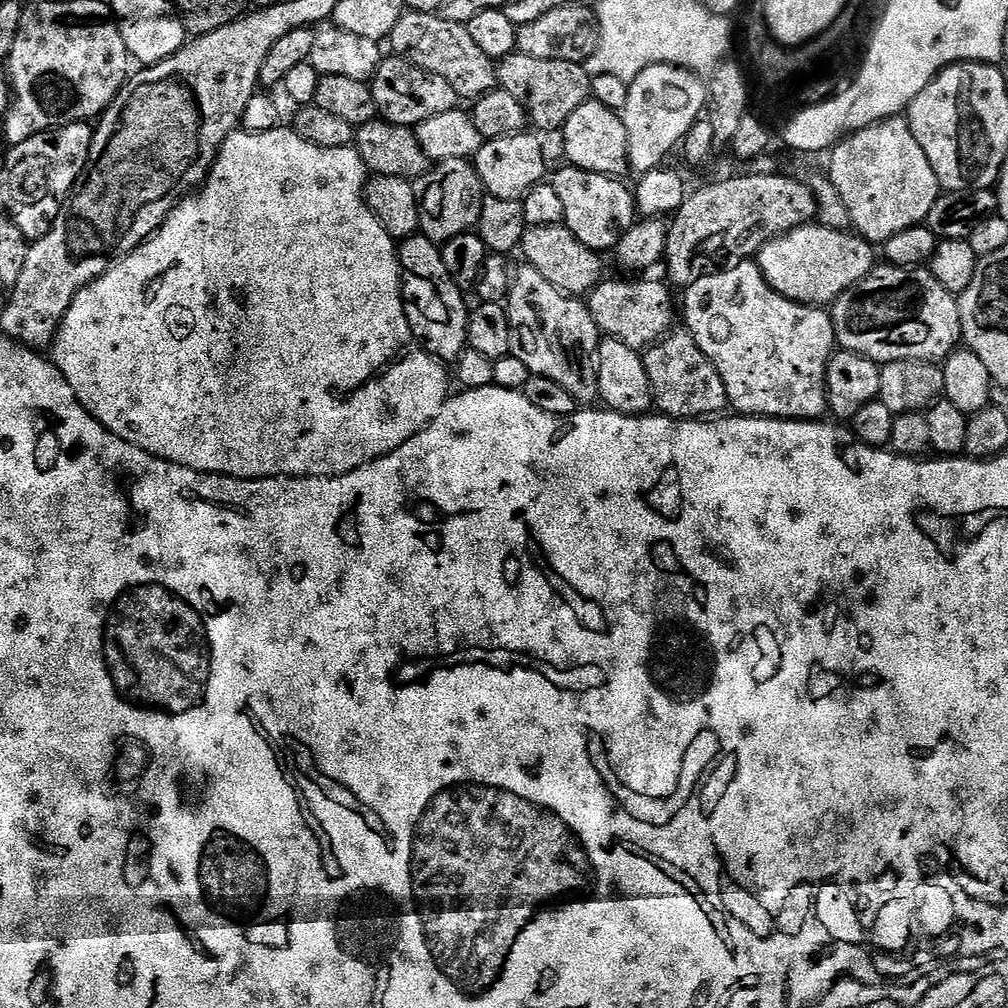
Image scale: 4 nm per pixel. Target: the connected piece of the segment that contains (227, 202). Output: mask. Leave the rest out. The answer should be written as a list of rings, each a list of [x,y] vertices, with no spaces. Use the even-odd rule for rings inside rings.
[[[281,126],[269,132],[245,132],[243,130],[231,132],[221,144],[220,151],[216,153],[216,160],[209,168],[208,176],[205,177],[199,191],[185,196],[168,213],[167,218],[160,225],[160,229],[153,236],[149,236],[144,243],[139,244],[129,256],[123,256],[122,259],[117,260],[110,271],[102,274],[94,282],[87,284],[70,302],[70,306],[60,323],[60,329],[56,331],[56,338],[50,345],[50,359],[53,364],[58,366],[58,370],[62,370],[66,382],[70,382],[76,395],[76,401],[103,428],[110,430],[118,438],[146,450],[146,454],[157,456],[160,460],[189,468],[195,472],[213,472],[216,476],[232,476],[236,480],[265,480],[271,476],[341,476],[398,450],[398,446],[402,446],[407,440],[414,438],[414,434],[422,431],[448,401],[450,376],[449,373],[448,376],[444,373],[445,365],[440,362],[432,362],[436,364],[407,364],[406,361],[400,360],[400,355],[404,352],[404,340],[400,337],[400,331],[406,328],[406,300],[402,295],[402,273],[400,271],[398,244],[390,233],[381,226],[376,215],[369,210],[368,204],[364,201],[365,183],[366,169],[362,158],[356,153],[355,147],[323,148],[322,146],[314,146],[310,142],[298,138],[298,134],[288,126]]]

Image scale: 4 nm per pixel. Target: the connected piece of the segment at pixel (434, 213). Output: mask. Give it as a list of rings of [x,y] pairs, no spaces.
[[[450,158],[433,163],[423,176],[415,177],[412,189],[418,206],[419,235],[433,244],[442,246],[450,238],[475,229],[486,193],[471,159]]]

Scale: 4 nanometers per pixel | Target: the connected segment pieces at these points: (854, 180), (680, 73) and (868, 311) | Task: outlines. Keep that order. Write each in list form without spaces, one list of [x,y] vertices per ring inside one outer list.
[[[907,119],[881,120],[861,132],[854,132],[831,149],[831,156],[826,175],[832,180],[849,211],[852,228],[873,246],[884,245],[890,238],[894,238],[894,234],[902,234],[902,230],[921,227],[941,195],[941,186],[936,181],[926,154],[922,154],[922,146],[918,146],[914,134],[908,129]]]
[[[655,64],[642,70],[642,74],[638,74],[635,80],[628,84],[628,97],[622,111],[622,119],[628,135],[628,162],[631,171],[645,174],[659,169],[665,163],[663,160],[671,154],[672,147],[675,144],[677,147],[697,120],[701,119],[705,108],[706,84],[696,73],[686,68],[678,68],[674,64]]]
[[[876,266],[872,271],[853,286],[847,288],[830,306],[830,315],[837,345],[843,351],[865,356],[873,363],[881,366],[902,362],[903,360],[918,360],[929,366],[943,362],[957,351],[961,343],[960,335],[960,305],[957,297],[951,296],[931,274],[923,267],[893,268],[891,266]]]

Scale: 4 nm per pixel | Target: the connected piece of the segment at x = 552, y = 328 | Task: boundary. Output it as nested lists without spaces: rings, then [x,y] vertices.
[[[521,266],[517,272],[515,269],[508,286],[506,311],[512,339],[511,355],[528,367],[532,376],[546,378],[568,392],[577,405],[595,405],[600,394],[596,355],[602,333],[587,303],[550,286],[538,270]]]

